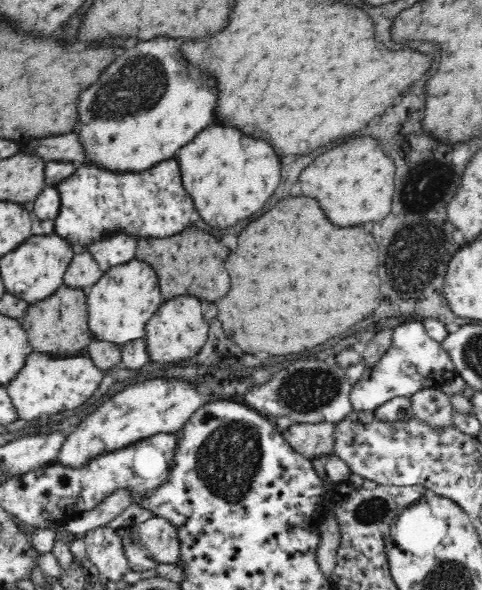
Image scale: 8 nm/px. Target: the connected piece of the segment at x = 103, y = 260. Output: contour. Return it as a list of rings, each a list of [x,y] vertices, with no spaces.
[[[115,232],[114,234],[100,235],[94,243],[86,245],[86,252],[94,256],[100,263],[102,271],[108,271],[115,265],[126,263],[135,257],[138,237],[126,232]]]

